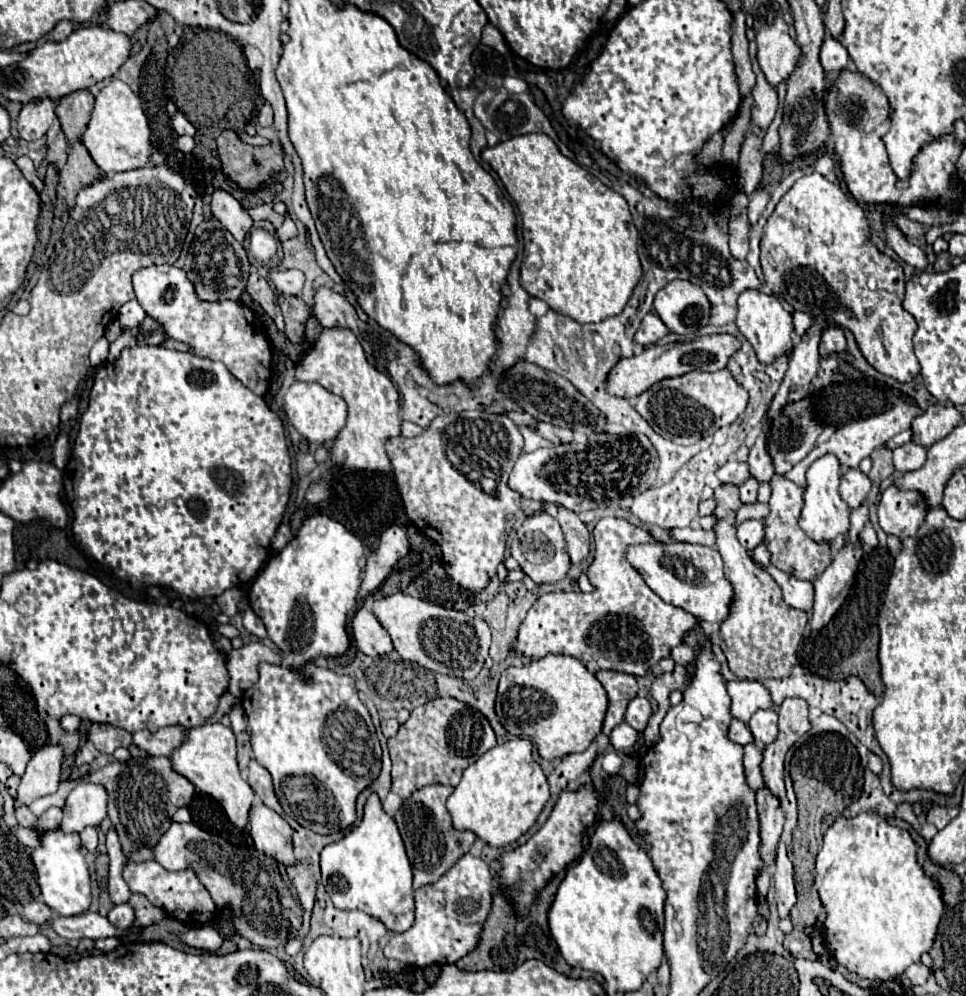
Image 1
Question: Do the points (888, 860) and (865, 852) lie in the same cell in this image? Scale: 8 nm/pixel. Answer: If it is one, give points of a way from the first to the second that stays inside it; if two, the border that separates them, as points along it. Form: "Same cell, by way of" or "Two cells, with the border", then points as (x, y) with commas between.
Same cell, by way of (876, 858)

